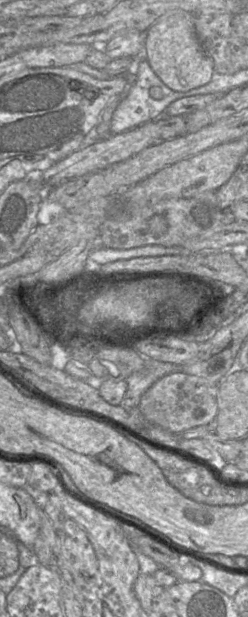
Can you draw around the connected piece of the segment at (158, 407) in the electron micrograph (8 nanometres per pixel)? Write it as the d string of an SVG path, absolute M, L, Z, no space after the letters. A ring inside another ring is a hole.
M176 371L156 381L141 397L139 410L144 418L171 432L182 433L209 424L217 414L217 384Z

